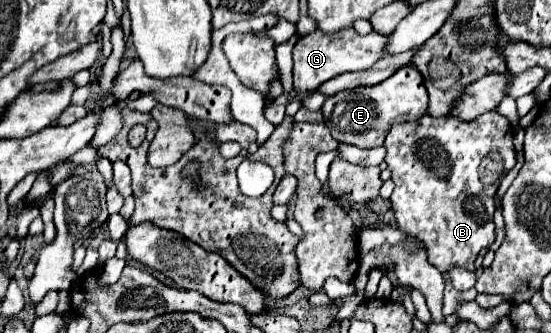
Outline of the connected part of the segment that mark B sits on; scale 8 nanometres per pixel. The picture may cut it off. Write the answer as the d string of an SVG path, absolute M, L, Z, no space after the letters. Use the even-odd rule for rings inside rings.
M495 111L469 123L423 115L413 123L393 125L385 147L385 163L395 183L391 207L399 229L425 241L429 263L441 273L453 267L475 271L479 251L495 241L493 197L501 179L515 165L511 123Z

